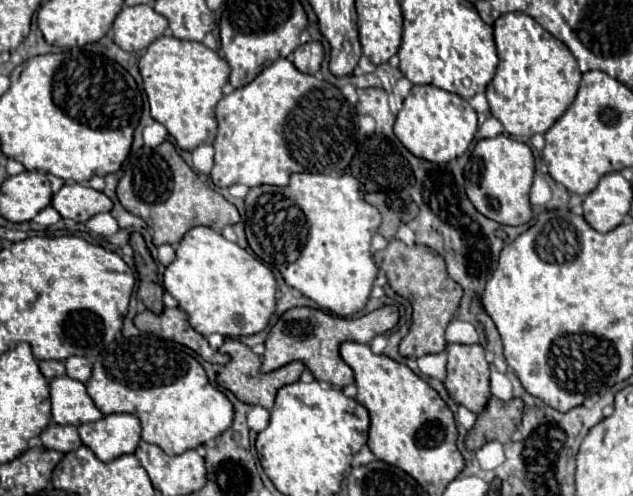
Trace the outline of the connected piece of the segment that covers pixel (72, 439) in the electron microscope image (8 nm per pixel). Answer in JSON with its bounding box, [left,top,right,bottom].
[42,422,82,454]

